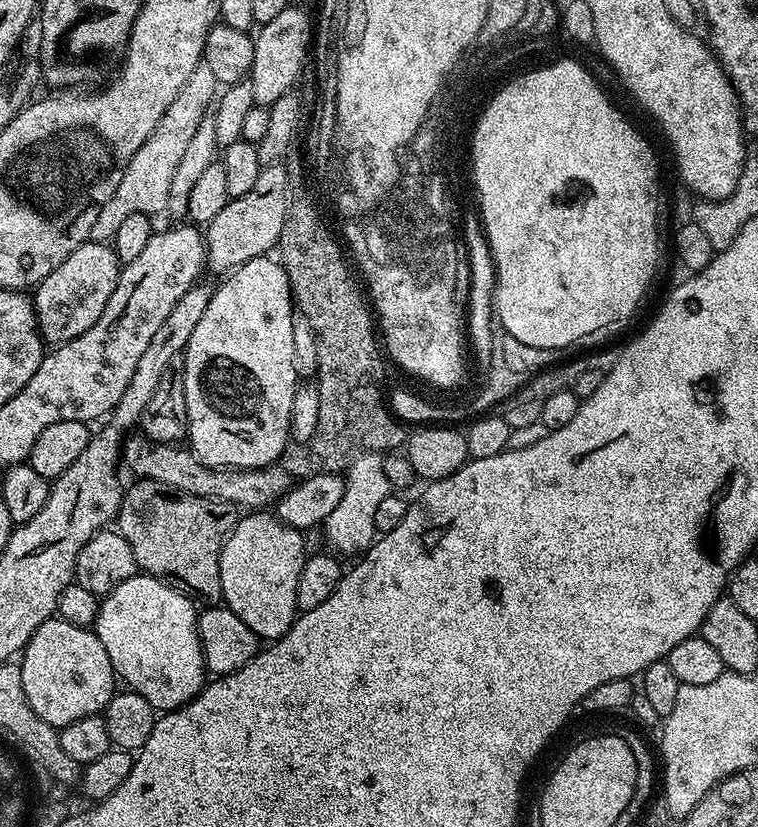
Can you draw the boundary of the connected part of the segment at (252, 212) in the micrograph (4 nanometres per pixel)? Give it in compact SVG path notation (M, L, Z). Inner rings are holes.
M252 192L229 199L226 206L222 206L214 219L206 225L206 268L210 273L220 272L227 274L234 268L241 268L246 262L250 262L259 256L267 256L277 247L282 222L288 209L288 197L290 192Z

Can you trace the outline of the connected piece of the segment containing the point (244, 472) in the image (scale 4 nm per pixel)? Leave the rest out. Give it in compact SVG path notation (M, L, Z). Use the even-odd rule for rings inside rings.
M143 434L135 435L129 435L122 444L122 460L126 468L128 464L133 477L153 480L168 490L214 498L227 504L235 504L240 510L264 510L282 499L294 483L294 477L286 469L280 468L281 466L207 468L192 453L191 447L181 446L179 443L157 444Z

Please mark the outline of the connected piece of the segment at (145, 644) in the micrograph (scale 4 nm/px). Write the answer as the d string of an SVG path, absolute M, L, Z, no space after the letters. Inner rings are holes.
M147 574L126 578L122 586L100 600L94 631L106 646L106 654L110 654L113 670L131 691L146 698L152 709L161 713L181 708L206 683L195 606L179 587Z

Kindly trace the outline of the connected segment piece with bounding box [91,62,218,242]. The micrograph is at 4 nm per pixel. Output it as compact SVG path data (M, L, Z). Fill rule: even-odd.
M202 62L194 70L194 74L190 74L190 82L186 82L186 86L178 90L178 98L170 102L170 110L162 114L150 138L146 138L146 142L138 146L138 154L130 158L130 166L126 166L126 174L122 174L122 182L118 182L118 190L114 190L110 202L102 206L98 214L98 222L94 222L94 230L91 234L93 241L111 241L118 226L130 214L142 214L143 212L157 214L156 212L163 213L167 209L168 191L174 182L178 166L182 162L182 153L186 151L194 130L198 130L198 126L209 115L217 96L216 79L210 74L210 66Z

